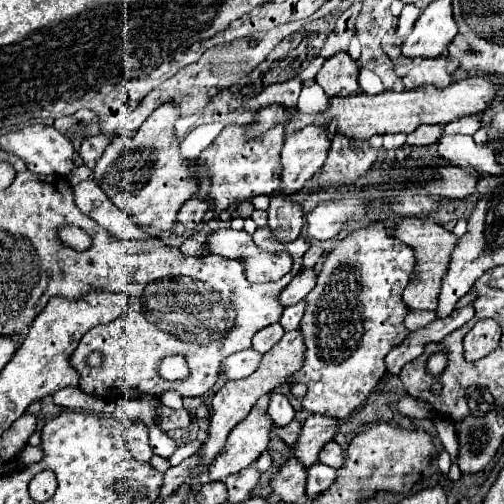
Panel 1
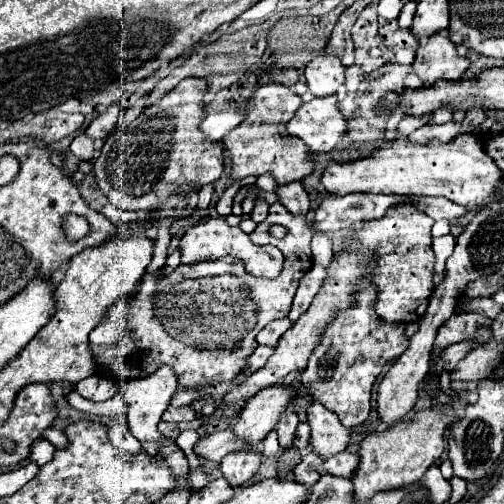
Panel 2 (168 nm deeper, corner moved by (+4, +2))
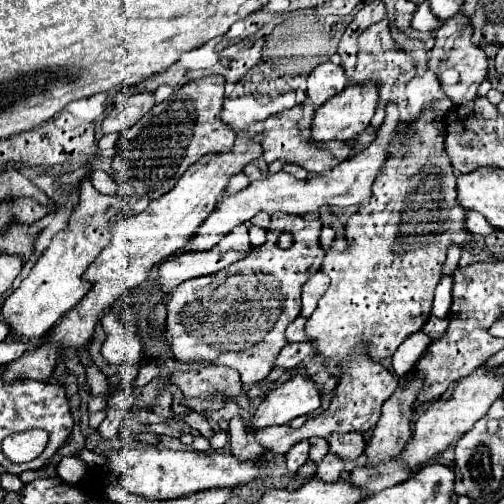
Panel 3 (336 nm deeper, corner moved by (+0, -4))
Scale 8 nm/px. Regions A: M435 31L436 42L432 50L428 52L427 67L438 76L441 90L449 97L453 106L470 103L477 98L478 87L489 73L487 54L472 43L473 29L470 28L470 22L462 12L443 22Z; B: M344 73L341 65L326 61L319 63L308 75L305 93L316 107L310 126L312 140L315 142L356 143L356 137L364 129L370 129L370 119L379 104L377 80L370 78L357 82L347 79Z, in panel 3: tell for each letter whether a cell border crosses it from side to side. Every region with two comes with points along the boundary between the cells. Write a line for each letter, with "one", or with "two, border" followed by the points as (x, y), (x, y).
A: one
B: two, border (348, 79), (341, 91), (316, 107)

